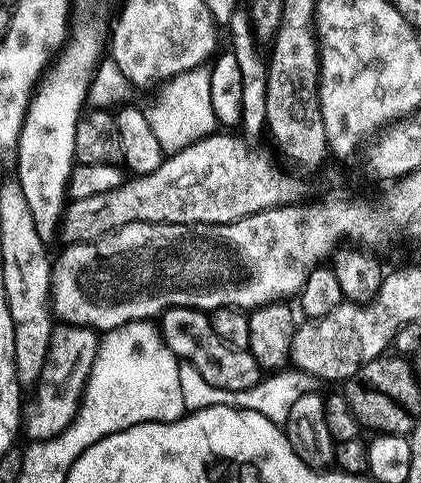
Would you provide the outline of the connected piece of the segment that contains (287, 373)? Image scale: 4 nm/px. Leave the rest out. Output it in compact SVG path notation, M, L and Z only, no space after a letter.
M180 361L179 374L181 375L181 405L184 410L194 411L214 405L228 405L234 409L252 409L265 415L265 419L269 419L274 425L280 427L286 426L293 403L297 403L301 395L312 392L316 388L315 383L317 384L317 377L314 374L302 373L300 369L294 367L272 372L245 391L225 391L221 387L213 387L213 383L205 383L197 367L193 367L188 361Z

